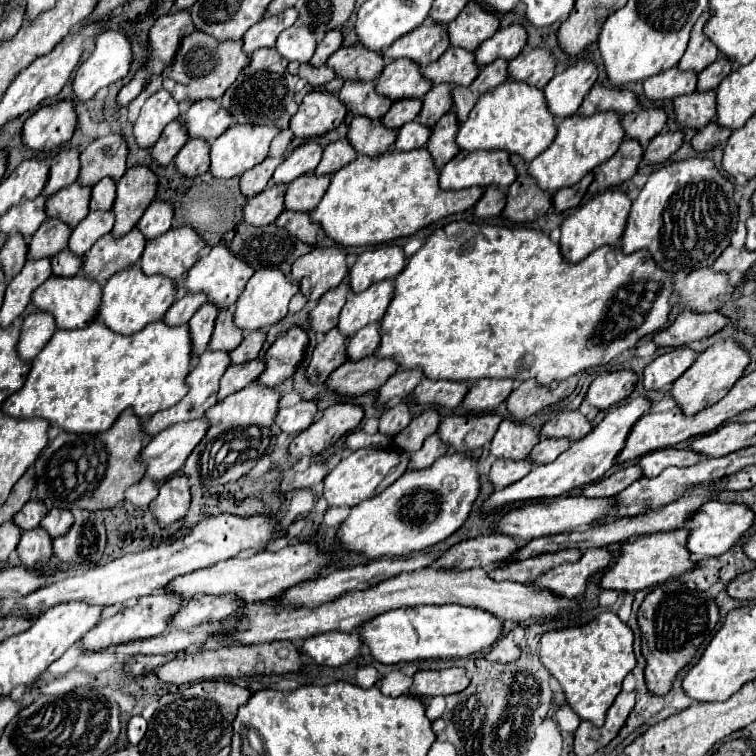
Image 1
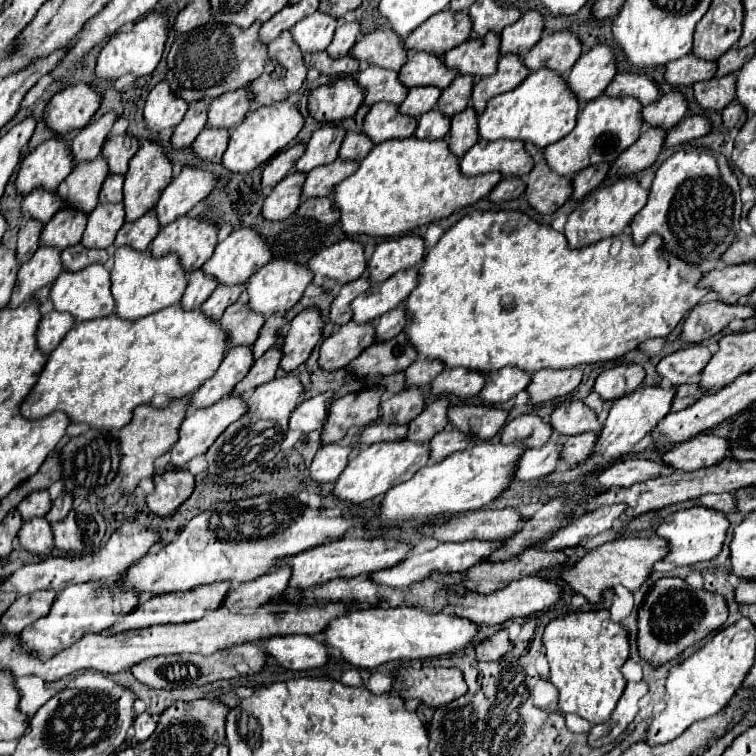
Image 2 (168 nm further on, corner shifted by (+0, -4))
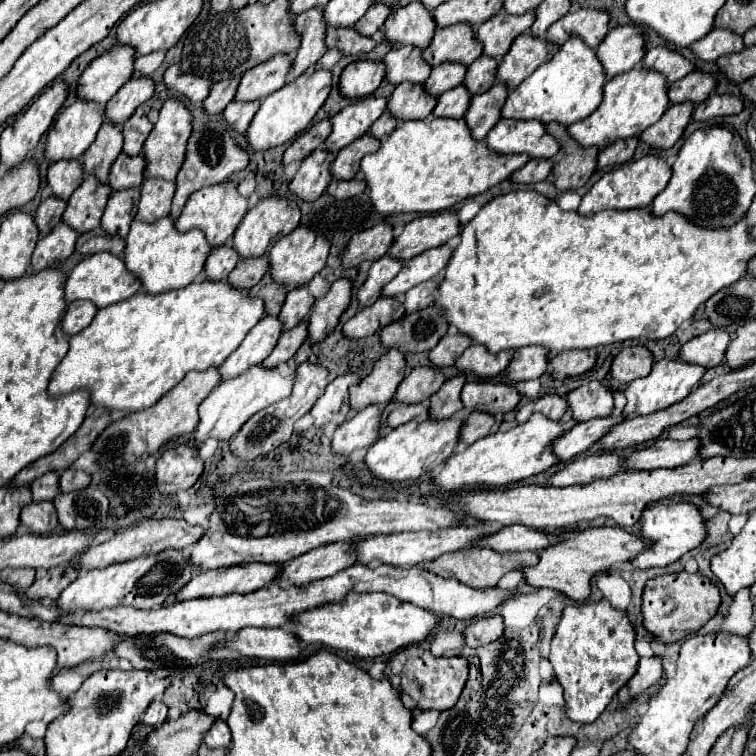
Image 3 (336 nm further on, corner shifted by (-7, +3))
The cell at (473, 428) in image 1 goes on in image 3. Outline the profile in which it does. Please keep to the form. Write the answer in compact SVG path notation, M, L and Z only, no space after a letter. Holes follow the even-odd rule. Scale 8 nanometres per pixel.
M469 381L461 393L461 401L467 409L487 411L491 415L511 411L519 399L521 395L513 385L491 381Z

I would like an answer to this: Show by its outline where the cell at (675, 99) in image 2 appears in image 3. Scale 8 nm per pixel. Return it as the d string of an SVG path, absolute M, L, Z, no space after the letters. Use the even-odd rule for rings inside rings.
M693 71L685 75L683 79L677 79L675 83L669 85L669 99L671 103L701 103L707 99L713 89L717 87L717 75L715 73L705 73L705 71Z

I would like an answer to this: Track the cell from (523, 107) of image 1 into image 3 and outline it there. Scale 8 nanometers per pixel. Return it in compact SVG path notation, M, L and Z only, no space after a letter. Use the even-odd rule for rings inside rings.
M573 35L549 61L537 67L531 77L527 77L509 93L501 115L509 119L537 119L541 123L557 121L563 125L571 125L589 117L599 107L605 83L607 75L595 51L589 49L589 45L585 45L581 37Z

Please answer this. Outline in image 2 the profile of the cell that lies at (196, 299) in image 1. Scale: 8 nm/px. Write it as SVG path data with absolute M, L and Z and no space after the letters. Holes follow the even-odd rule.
M202 270L192 272L188 288L180 300L182 310L196 310L202 306L202 302L206 302L210 298L210 294L214 292L214 288L218 286L218 282L214 282L214 278L208 278Z

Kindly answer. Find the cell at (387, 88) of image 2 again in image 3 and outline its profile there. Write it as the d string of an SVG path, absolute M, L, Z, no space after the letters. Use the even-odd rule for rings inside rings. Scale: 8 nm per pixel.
M405 45L405 47L393 47L387 55L385 55L385 65L387 65L387 81L389 83L403 83L403 81L411 81L411 83L425 83L425 79L431 73L429 63L425 63L425 59L421 59L421 49L413 47L413 45Z

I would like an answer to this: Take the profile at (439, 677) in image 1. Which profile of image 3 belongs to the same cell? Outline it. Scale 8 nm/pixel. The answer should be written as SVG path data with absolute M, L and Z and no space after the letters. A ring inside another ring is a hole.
M419 645L405 647L397 651L393 661L401 663L401 693L409 695L415 703L417 709L437 709L437 711L447 711L453 707L463 691L463 685L467 681L467 659L465 657L433 657L431 651L421 649Z

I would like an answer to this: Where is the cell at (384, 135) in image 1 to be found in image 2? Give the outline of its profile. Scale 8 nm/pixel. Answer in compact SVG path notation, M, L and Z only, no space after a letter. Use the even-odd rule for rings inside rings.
M374 104L364 118L362 132L374 142L380 144L384 140L394 138L410 138L416 130L416 120L410 116L402 116L398 106L394 104Z

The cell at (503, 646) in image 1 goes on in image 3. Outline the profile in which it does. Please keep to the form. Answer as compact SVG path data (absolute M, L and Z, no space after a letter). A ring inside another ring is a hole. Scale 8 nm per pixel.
M493 613L489 617L475 619L471 625L465 627L463 637L467 647L481 647L487 645L503 635L503 619L499 613Z

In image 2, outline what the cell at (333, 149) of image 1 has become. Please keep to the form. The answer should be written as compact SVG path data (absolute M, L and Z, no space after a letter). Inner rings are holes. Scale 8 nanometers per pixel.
M348 132L340 150L338 150L338 158L340 160L350 160L350 162L360 162L372 148L372 140L364 134L356 134L356 132Z

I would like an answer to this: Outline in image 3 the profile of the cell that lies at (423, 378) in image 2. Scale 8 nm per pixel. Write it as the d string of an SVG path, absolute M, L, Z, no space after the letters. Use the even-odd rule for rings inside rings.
M457 331L447 333L429 353L431 365L443 369L449 365L455 365L455 361L461 357L461 353L469 347L469 339L465 339L465 335L457 335Z

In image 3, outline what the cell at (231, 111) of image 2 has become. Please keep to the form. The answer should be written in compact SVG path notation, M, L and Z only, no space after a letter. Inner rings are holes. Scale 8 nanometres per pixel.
M277 55L273 59L267 59L265 63L249 69L241 79L235 99L237 101L265 99L269 93L273 93L285 85L291 65L293 65L291 55Z

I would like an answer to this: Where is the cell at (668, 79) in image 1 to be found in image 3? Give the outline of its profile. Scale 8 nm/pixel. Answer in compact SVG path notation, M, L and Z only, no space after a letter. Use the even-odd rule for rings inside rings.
M713 29L709 35L705 35L705 39L693 43L691 49L703 61L717 61L721 55L737 53L743 47L743 35L737 35L729 29Z

